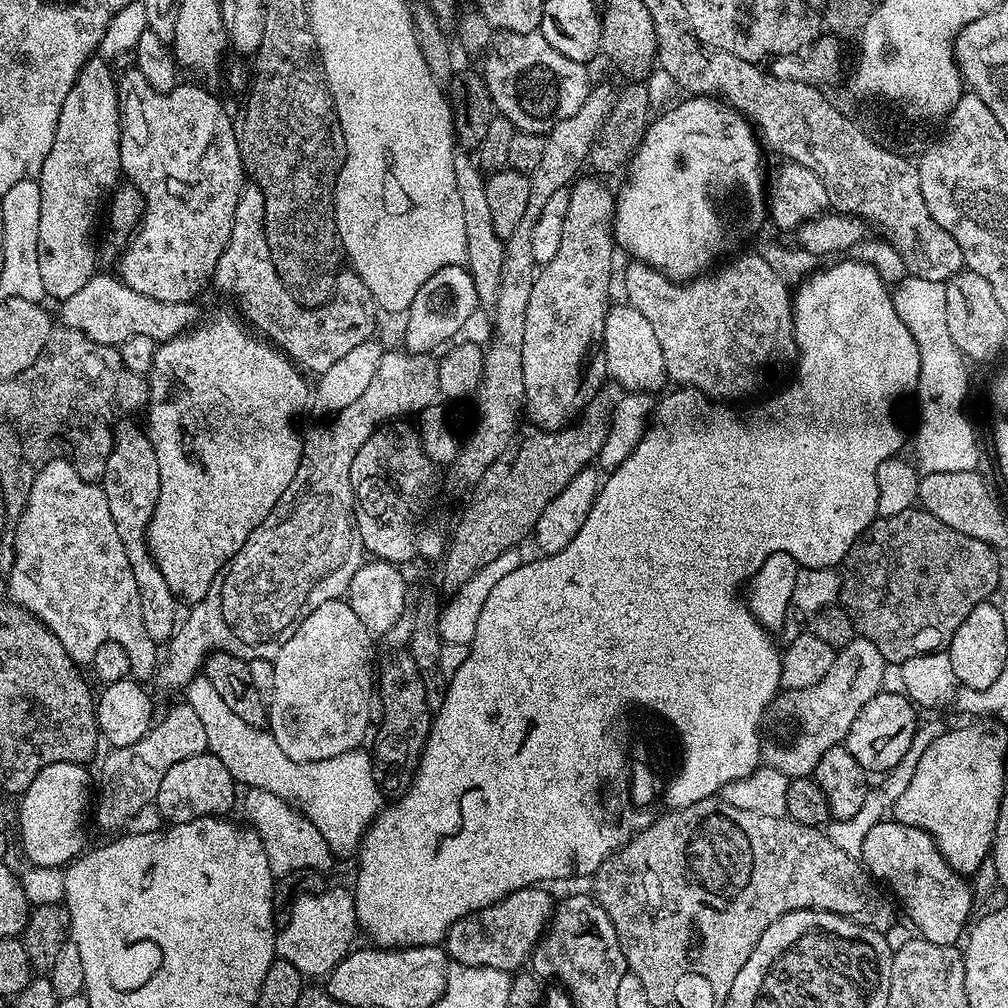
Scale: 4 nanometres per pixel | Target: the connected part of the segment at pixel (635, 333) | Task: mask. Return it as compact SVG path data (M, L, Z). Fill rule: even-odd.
M627 302L615 304L613 303L609 307L608 313L604 316L602 351L604 353L604 364L608 367L608 376L615 383L621 384L629 393L659 393L661 391L659 388L666 384L668 380L668 370L666 358L662 358L662 346L658 346L658 338L654 334L654 329L650 326L650 321L643 314L638 314L638 310L634 310L631 304Z

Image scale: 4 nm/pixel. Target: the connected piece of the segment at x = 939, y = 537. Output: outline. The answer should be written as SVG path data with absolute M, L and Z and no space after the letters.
M913 506L902 510L902 514L893 516L882 516L872 521L870 527L856 539L854 546L846 555L844 562L839 569L840 573L840 599L839 603L850 614L852 624L855 626L857 633L866 637L874 646L878 646L878 654L889 664L902 665L907 659L914 658L916 655L926 655L928 652L939 652L947 649L951 640L954 638L955 631L970 617L970 612L980 603L987 601L1000 584L1000 560L997 549L991 548L986 542L978 538L970 538L950 526L946 522L938 522L934 514L924 511L919 506Z

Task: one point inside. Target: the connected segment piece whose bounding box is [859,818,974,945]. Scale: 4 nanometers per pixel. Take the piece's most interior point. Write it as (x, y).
(938, 899)

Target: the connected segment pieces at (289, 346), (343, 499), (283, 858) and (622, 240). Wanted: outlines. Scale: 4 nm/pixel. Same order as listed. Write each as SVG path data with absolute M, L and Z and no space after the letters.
M254 182L245 183L234 212L228 245L222 250L222 258L218 258L211 287L229 296L240 307L239 315L257 333L265 332L260 334L313 374L330 370L330 366L334 366L338 358L350 354L354 346L362 346L362 342L373 339L378 302L370 290L366 290L366 282L362 282L360 276L352 274L349 277L349 280L339 281L336 291L324 304L316 308L299 304L290 290L286 290L282 278L278 278L278 270L270 258L270 246L264 233L262 190Z
M399 350L400 352L385 351L380 358L380 365L374 374L374 379L370 382L370 386L366 386L366 390L357 398L355 402L350 402L350 406L346 406L346 410L335 413L331 417L329 424L324 424L321 428L312 428L302 436L302 455L300 465L298 466L298 474L294 474L294 478L290 482L290 486L286 486L286 494L282 494L282 498L278 498L278 502L274 506L274 510L270 510L270 514L264 519L259 526L248 535L246 542L234 554L234 558L230 558L230 562L224 564L222 570L218 570L218 574L214 578L214 582L210 582L210 590L206 590L206 598L202 598L199 602L191 605L187 609L188 617L183 617L182 623L173 632L171 640L168 641L166 648L168 653L163 653L162 659L159 661L154 677L155 683L165 684L170 691L176 692L187 689L188 683L194 677L201 675L205 659L212 655L213 652L229 652L235 656L241 656L243 660L275 660L278 650L282 650L282 646L290 638L290 634L294 634L294 630L298 630L298 626L302 626L302 622L310 614L314 614L314 610L318 610L318 606L322 606L322 602L327 600L339 600L347 593L350 586L350 578L354 578L354 574L358 574L360 565L365 563L366 553L364 543L358 534L358 526L356 525L356 503L354 502L354 490L350 486L350 466L354 462L354 454L358 454L358 450L362 450L362 442L366 442L366 438L370 438L370 434L380 425L389 423L393 418L400 418L403 412L419 410L428 407L438 396L438 385L436 383L436 374L438 371L437 361L428 354L418 352L410 352L407 350Z
M249 788L243 793L242 808L243 804L244 812L248 815L247 823L256 831L266 850L273 877L291 876L294 872L304 872L308 868L324 872L334 863L326 838L318 834L318 826L307 820L299 808L278 798L278 794L270 794L270 790Z
M696 94L691 98L684 98L681 104L673 103L669 112L664 112L660 117L653 119L644 132L632 154L632 159L627 165L628 181L624 184L621 192L617 191L614 196L614 240L632 255L631 259L636 262L643 262L649 268L658 268L665 276L677 282L687 282L701 274L707 273L716 256L720 256L736 239L740 232L747 228L756 228L763 220L766 220L766 196L764 200L764 160L760 157L762 144L744 113L733 108L731 104L720 98L713 98L708 94Z

